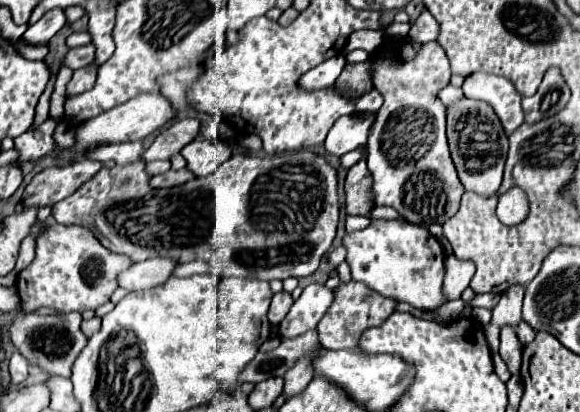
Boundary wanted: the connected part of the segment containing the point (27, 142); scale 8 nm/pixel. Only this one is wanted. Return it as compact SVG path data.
M50 117L48 121L44 121L38 129L34 131L26 131L22 135L18 135L16 141L16 149L20 149L20 159L18 161L30 161L30 159L38 159L42 155L46 155L48 151L54 149L54 133L56 121Z

